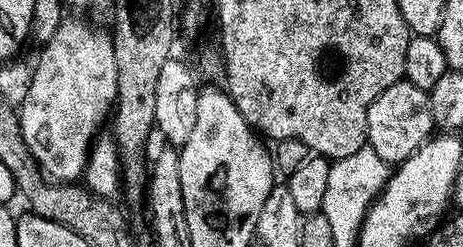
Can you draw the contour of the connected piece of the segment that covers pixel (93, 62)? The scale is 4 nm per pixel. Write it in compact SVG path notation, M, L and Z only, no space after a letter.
M65 17L55 29L55 37L40 50L37 68L19 106L19 130L50 180L77 181L82 178L101 122L110 118L118 100L113 40L108 30L100 31L81 19Z

